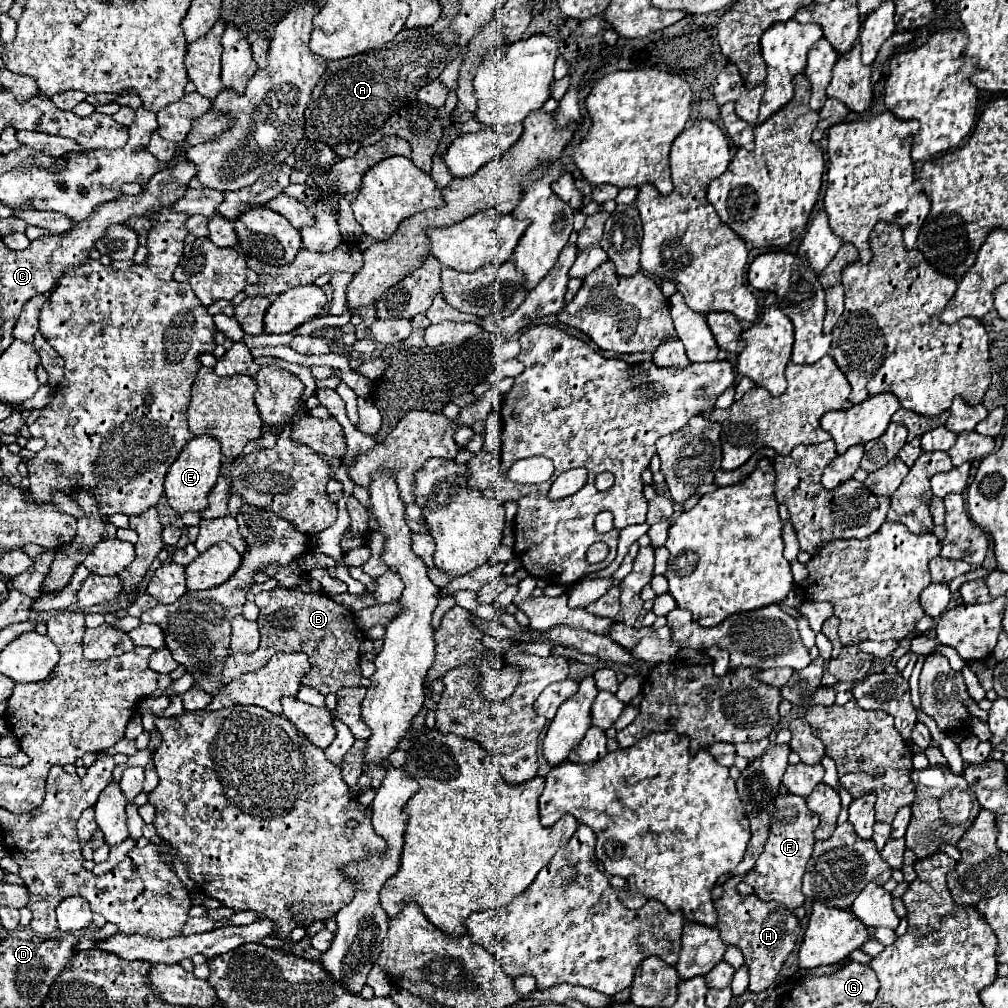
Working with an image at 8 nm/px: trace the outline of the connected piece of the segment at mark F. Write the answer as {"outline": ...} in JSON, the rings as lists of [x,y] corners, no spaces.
{"outline":[[[776,793],[774,797],[774,821],[770,825],[770,837],[760,853],[756,865],[744,877],[744,883],[754,887],[762,901],[778,901],[790,911],[804,903],[802,895],[802,875],[814,845],[814,829],[818,827],[818,817],[810,813],[806,799],[792,793]]]}

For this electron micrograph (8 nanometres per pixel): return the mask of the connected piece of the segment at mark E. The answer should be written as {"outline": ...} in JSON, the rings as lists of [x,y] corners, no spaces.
{"outline":[[[208,435],[192,437],[188,445],[182,449],[182,453],[178,455],[178,459],[170,465],[164,479],[164,489],[170,507],[178,513],[202,511],[206,507],[206,495],[216,485],[216,479],[220,475],[220,465],[222,465],[222,453],[218,441],[210,439]]]}

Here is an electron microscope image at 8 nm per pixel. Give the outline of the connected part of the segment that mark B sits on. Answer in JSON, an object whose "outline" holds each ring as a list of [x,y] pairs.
{"outline":[[[276,587],[270,591],[260,591],[256,595],[256,605],[260,607],[258,627],[260,627],[260,647],[250,655],[234,655],[234,661],[226,657],[222,669],[222,685],[232,679],[252,673],[264,667],[274,651],[302,651],[310,659],[310,673],[304,679],[304,685],[318,689],[322,695],[336,693],[344,687],[358,687],[360,673],[360,643],[366,639],[354,623],[354,613],[334,599],[322,593],[304,593],[300,589]]]}

